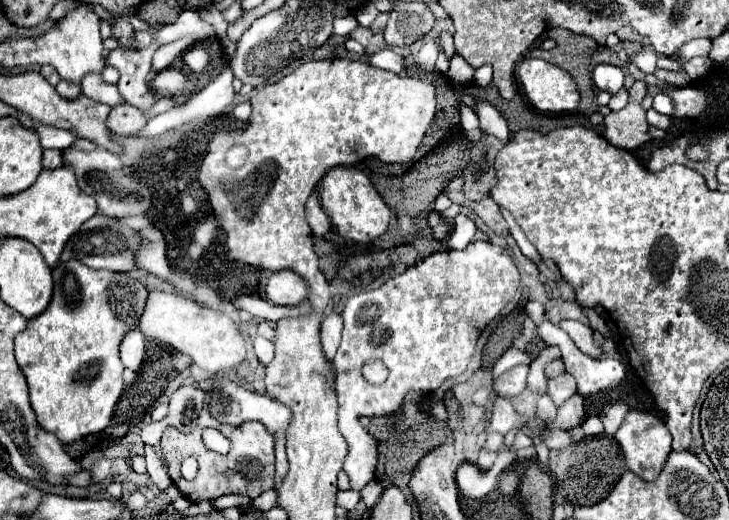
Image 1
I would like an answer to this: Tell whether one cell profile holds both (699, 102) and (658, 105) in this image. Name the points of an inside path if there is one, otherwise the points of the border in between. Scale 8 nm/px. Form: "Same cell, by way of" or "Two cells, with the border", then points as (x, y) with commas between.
Two cells, with the border (653, 96), (665, 94), (667, 95), (667, 97), (670, 97), (672, 99), (674, 105), (673, 117)

